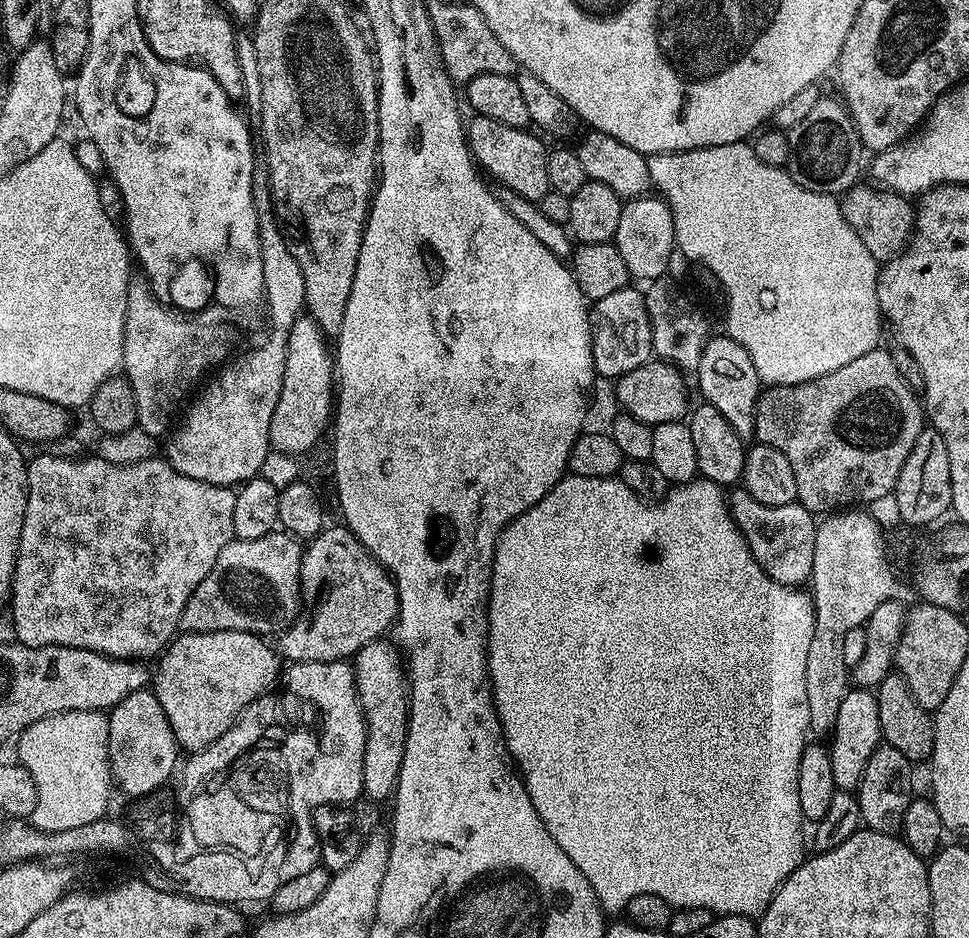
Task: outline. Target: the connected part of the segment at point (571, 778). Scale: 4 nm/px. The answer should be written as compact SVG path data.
M565 475L551 490L530 510L523 512L504 527L500 541L496 544L496 557L492 560L492 594L488 610L488 674L492 678L492 697L496 699L496 713L504 727L504 741L508 743L508 753L520 773L524 777L524 785L534 802L534 810L538 810L538 818L546 822L546 830L550 830L550 838L566 850L570 862L586 874L586 882L594 890L601 908L609 913L627 909L630 898L638 898L638 894L658 894L658 898L666 898L673 909L708 908L720 916L747 916L759 918L764 915L766 906L774 898L776 891L786 882L786 878L799 864L806 859L804 852L805 818L798 806L798 762L802 758L802 750L810 736L810 711L806 702L806 657L809 656L810 642L813 641L815 626L815 606L811 595L803 587L785 584L770 578L766 569L754 558L744 536L728 513L726 492L721 485L703 478L697 478L688 484L673 487L667 499L653 506L644 503L619 478L586 478L585 476Z

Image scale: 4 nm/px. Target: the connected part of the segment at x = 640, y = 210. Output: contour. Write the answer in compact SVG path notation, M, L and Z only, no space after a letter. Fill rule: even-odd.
M645 194L629 199L620 209L618 230L614 241L618 254L626 262L629 277L636 276L643 282L651 282L663 277L669 270L672 252L677 251L674 218L668 203L656 194Z

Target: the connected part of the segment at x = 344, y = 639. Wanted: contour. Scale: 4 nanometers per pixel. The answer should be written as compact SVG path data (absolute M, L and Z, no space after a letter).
M347 526L325 528L307 541L300 557L300 611L295 621L279 633L278 652L285 661L302 662L347 661L370 642L381 639L395 625L400 614L396 581L381 564L369 556L368 550Z

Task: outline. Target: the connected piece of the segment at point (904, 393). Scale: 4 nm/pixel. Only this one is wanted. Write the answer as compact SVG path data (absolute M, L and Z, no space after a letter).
M877 346L872 351L862 354L862 358L854 358L854 362L846 362L846 366L838 366L838 370L830 374L822 374L801 384L777 384L765 387L761 391L760 401L756 403L755 439L766 446L774 446L774 450L786 454L790 462L790 470L794 470L796 499L801 506L814 514L832 514L837 510L851 509L853 506L868 506L864 504L872 504L883 496L891 497L898 482L898 474L902 474L902 466L906 466L906 458L910 458L910 450L914 450L914 442L918 442L918 434L924 432L926 413L921 397L903 380L891 351L883 352L882 349L883 347Z

